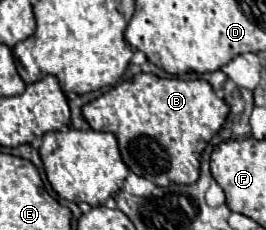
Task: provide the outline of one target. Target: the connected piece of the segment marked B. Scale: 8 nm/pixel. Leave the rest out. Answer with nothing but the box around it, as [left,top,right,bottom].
[83,73,229,185]

